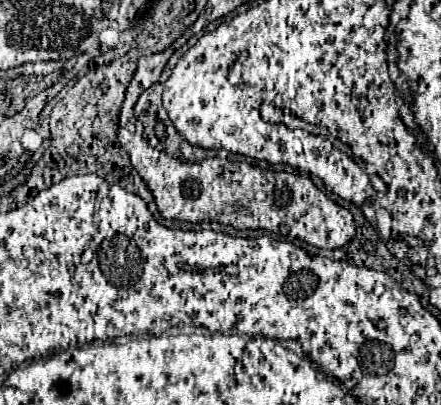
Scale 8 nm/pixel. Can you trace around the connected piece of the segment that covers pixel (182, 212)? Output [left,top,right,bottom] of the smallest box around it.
[117,29,355,249]

